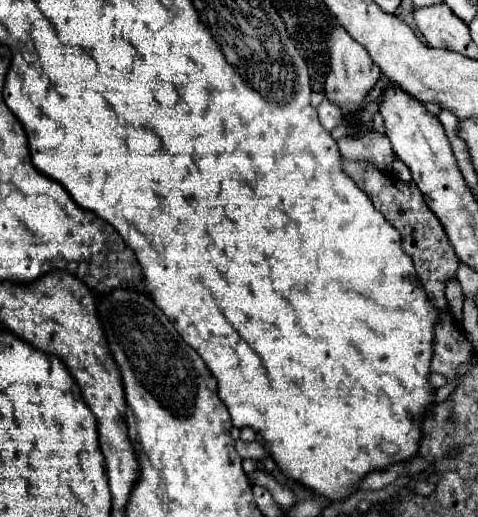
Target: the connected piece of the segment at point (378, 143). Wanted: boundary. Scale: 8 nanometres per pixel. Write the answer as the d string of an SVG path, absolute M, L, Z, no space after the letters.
M368 131L362 137L342 137L338 141L338 145L340 145L340 153L344 159L366 161L382 173L392 171L394 151L392 151L392 145L386 135Z

